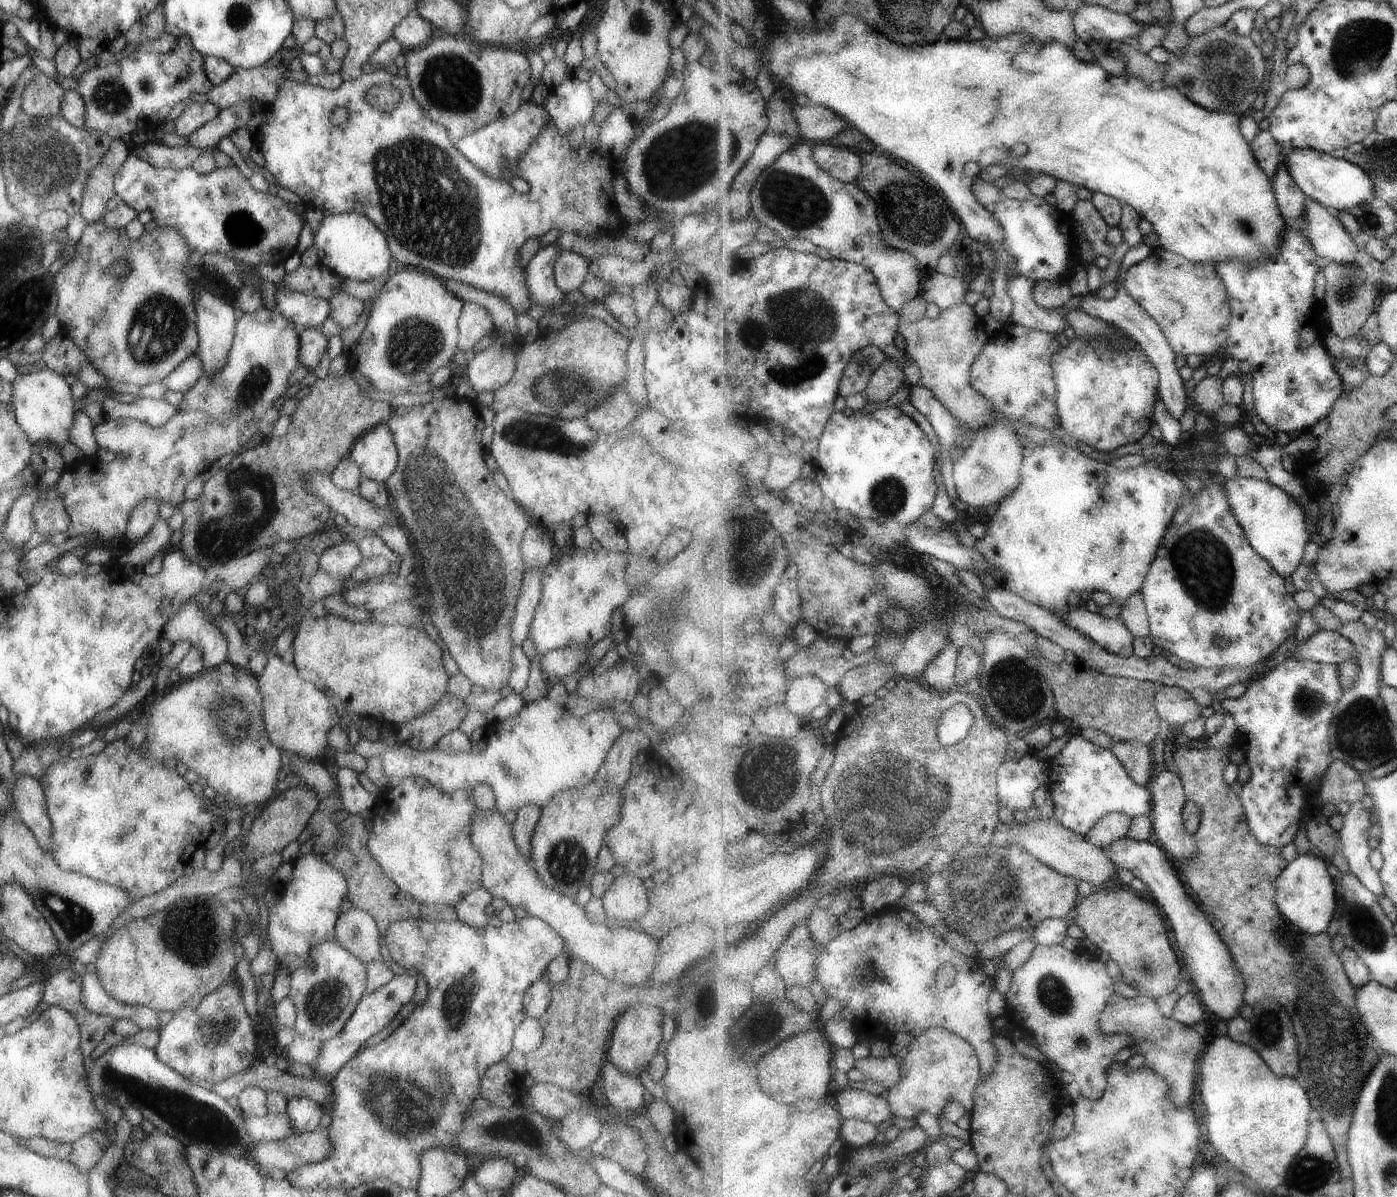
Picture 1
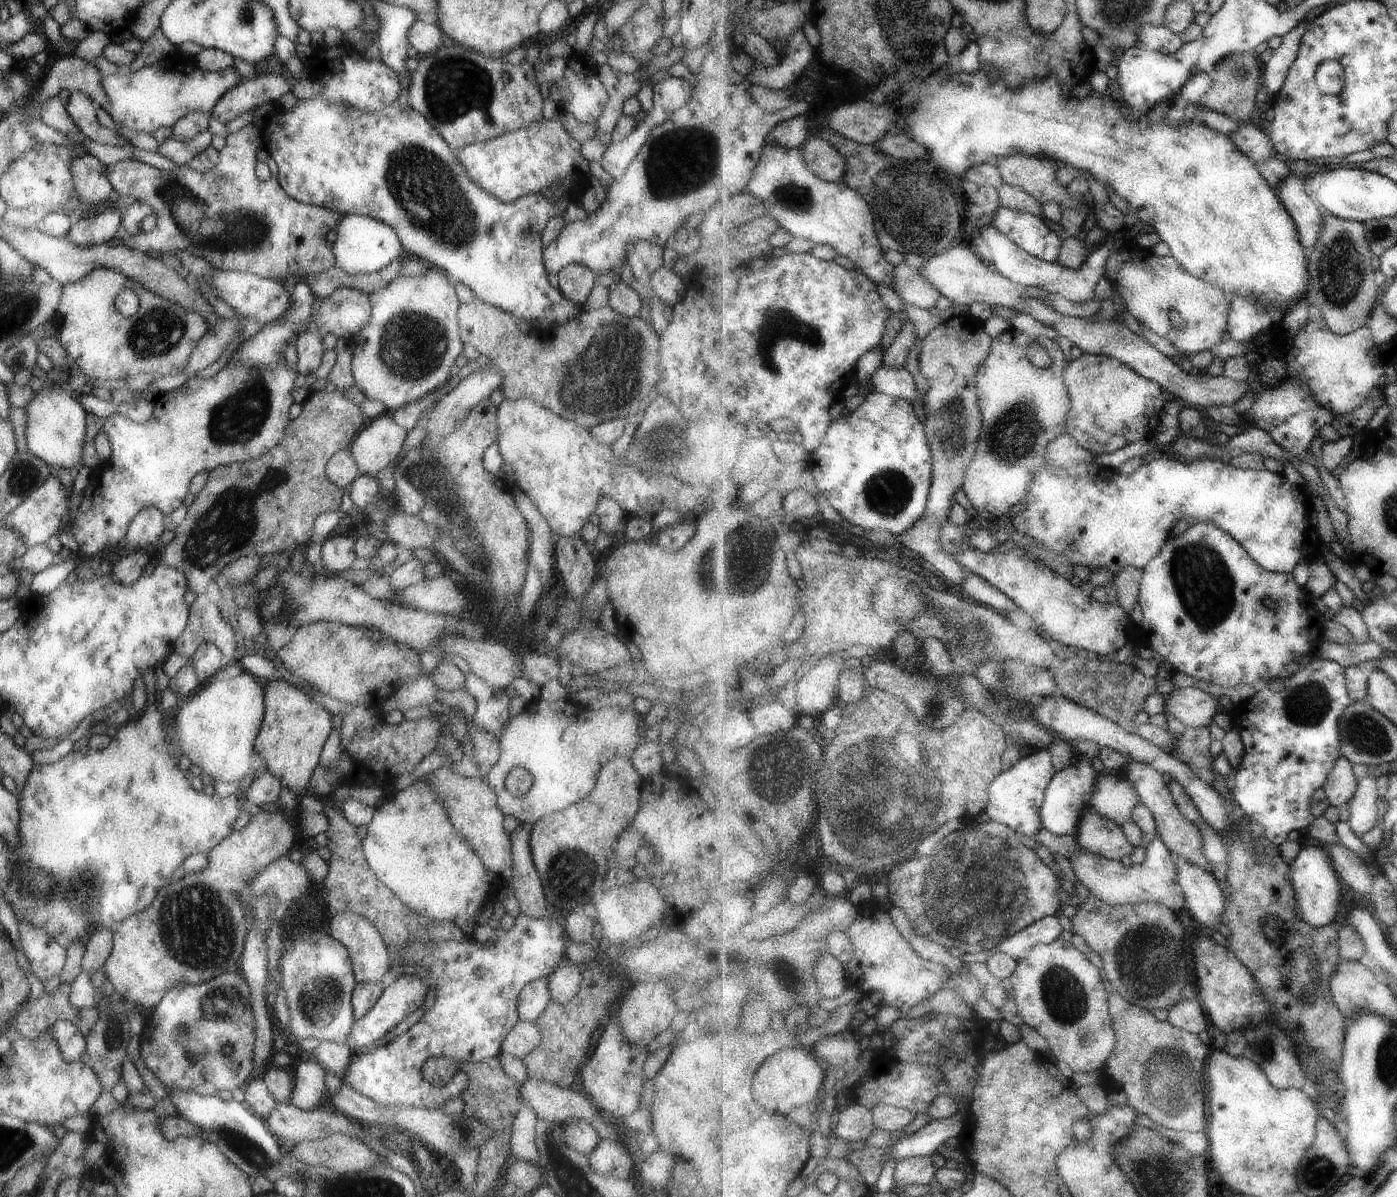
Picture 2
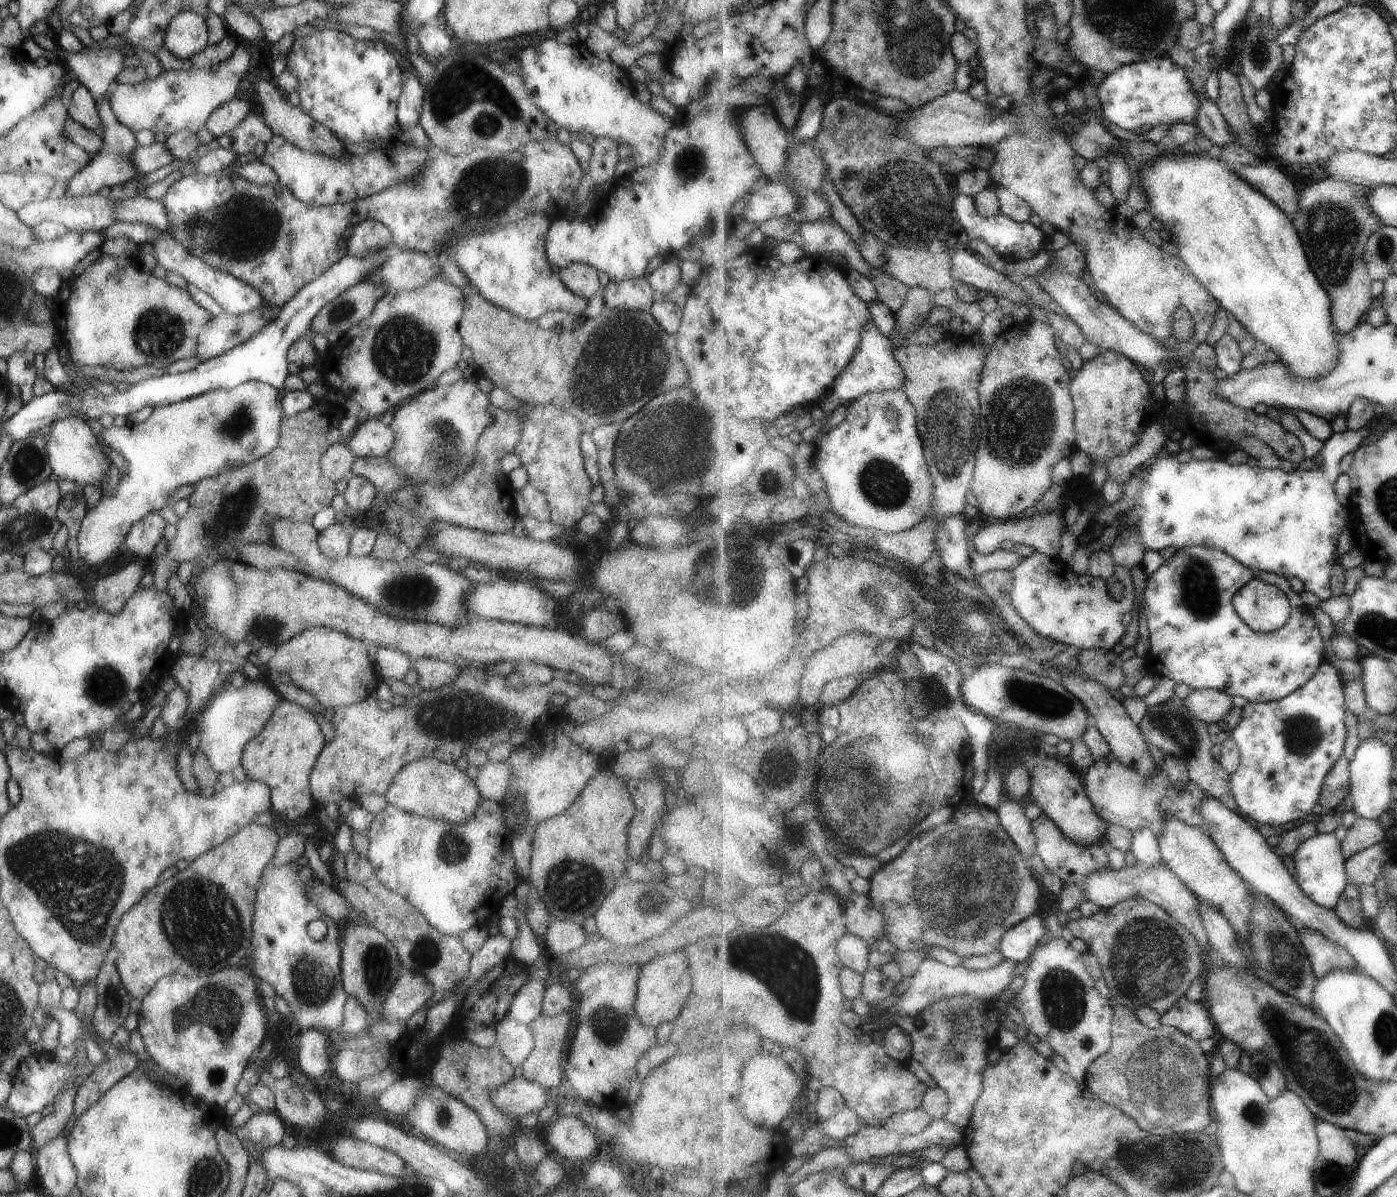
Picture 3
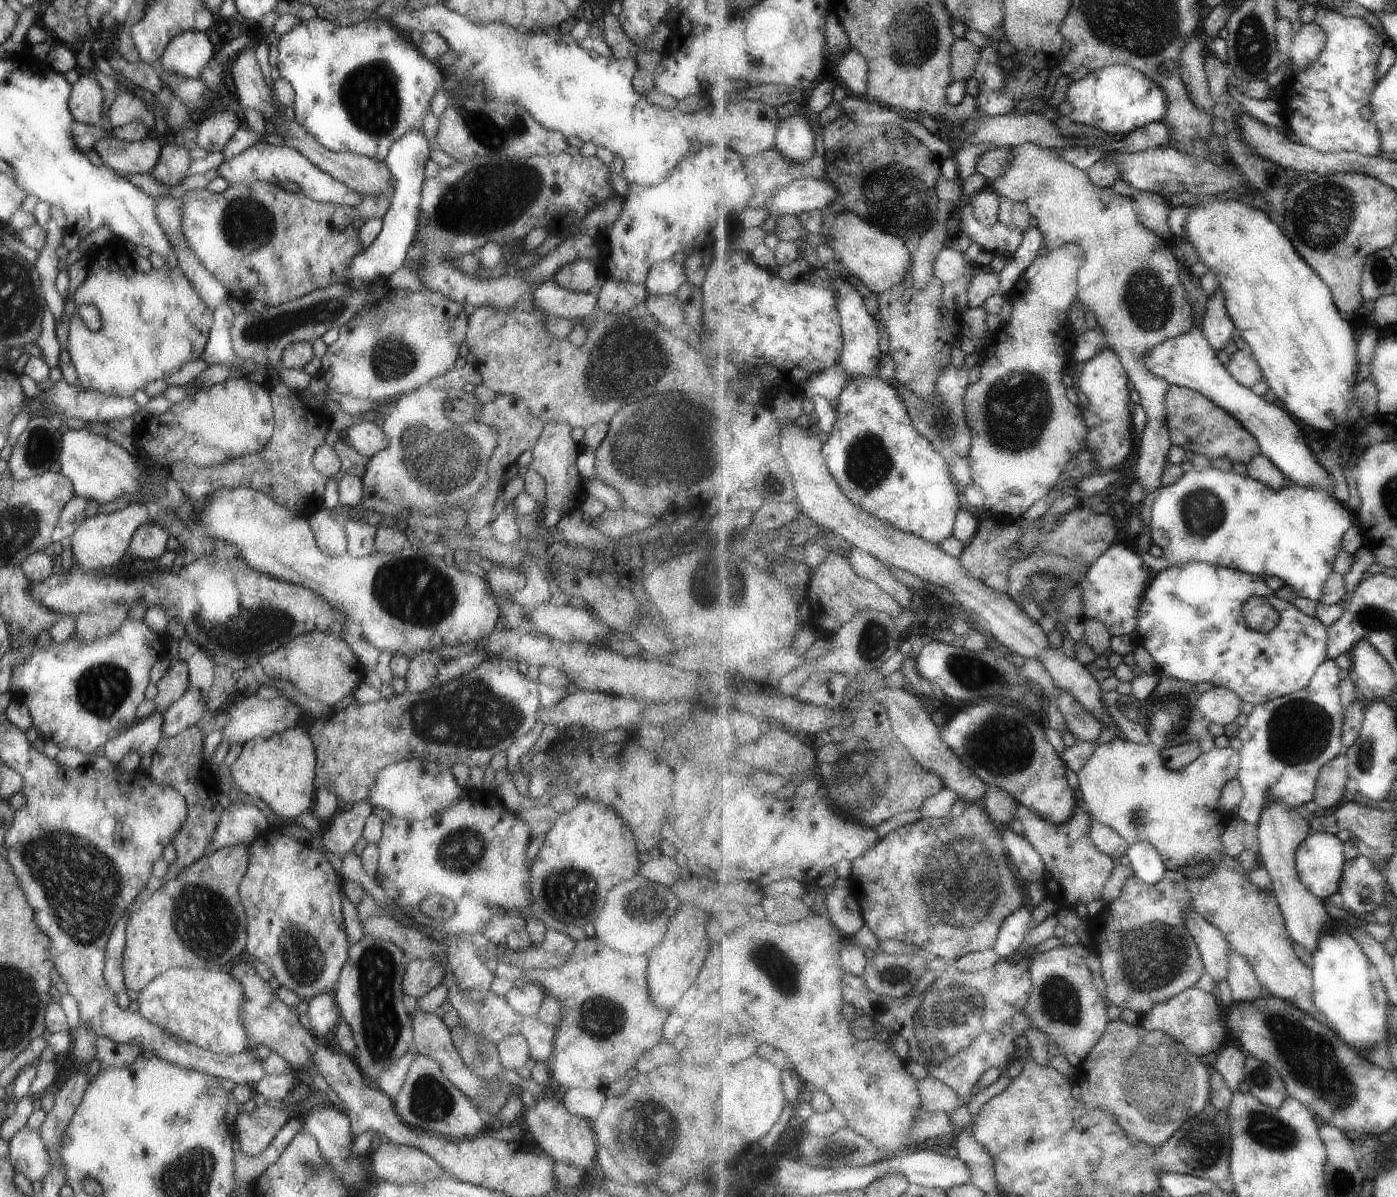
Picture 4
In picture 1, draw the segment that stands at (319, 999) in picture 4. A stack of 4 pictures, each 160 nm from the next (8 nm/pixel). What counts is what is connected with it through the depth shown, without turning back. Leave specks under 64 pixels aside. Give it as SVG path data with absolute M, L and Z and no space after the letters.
M293 1097L287 1101L284 1113L295 1132L309 1132L319 1128L319 1118L324 1110L322 1105L303 1097Z

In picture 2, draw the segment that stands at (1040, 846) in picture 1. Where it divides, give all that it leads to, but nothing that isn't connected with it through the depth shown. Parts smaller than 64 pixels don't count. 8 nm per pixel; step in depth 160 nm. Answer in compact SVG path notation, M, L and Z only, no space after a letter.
M1159 836L1145 849L1144 859L1142 863L1137 865L1123 866L1118 860L1090 853L1079 846L1069 860L1072 862L1072 867L1078 876L1079 882L1091 894L1107 904L1154 902L1161 903L1175 912L1181 912L1183 909L1187 910L1186 896L1182 885L1179 884L1176 858Z

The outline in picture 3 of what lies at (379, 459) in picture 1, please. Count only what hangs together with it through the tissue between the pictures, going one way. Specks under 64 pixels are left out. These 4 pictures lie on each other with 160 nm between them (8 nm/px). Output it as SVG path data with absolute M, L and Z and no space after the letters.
M364 416L345 443L354 457L377 458L383 457L391 448L393 437L390 427L379 418Z

